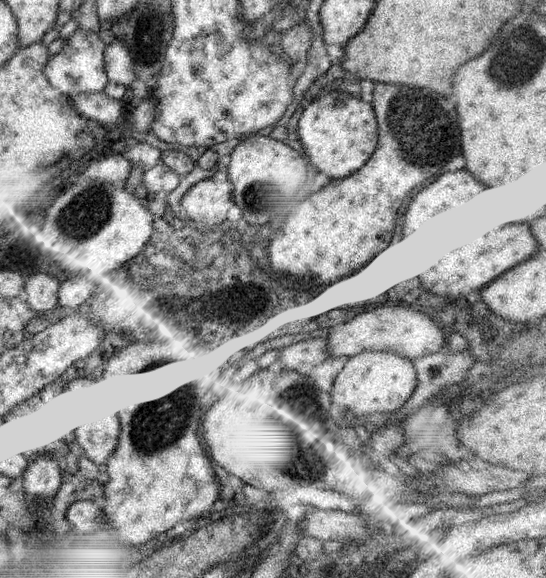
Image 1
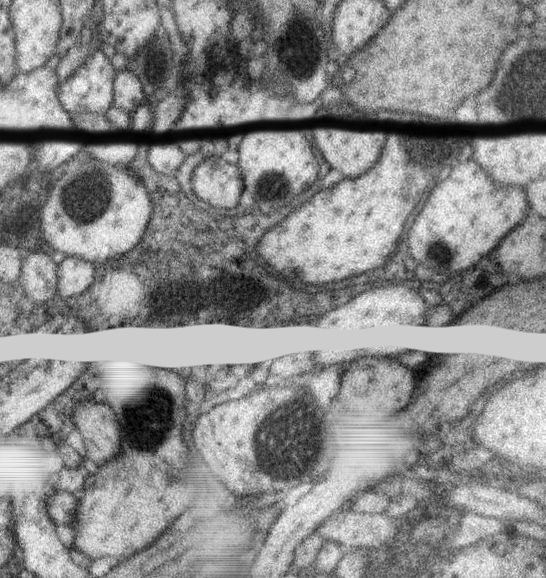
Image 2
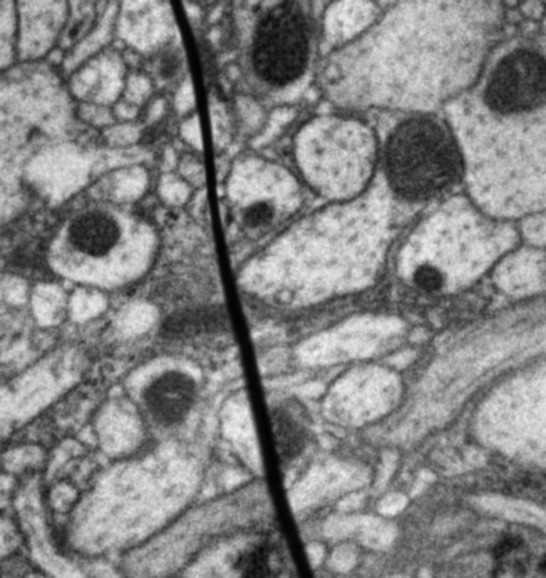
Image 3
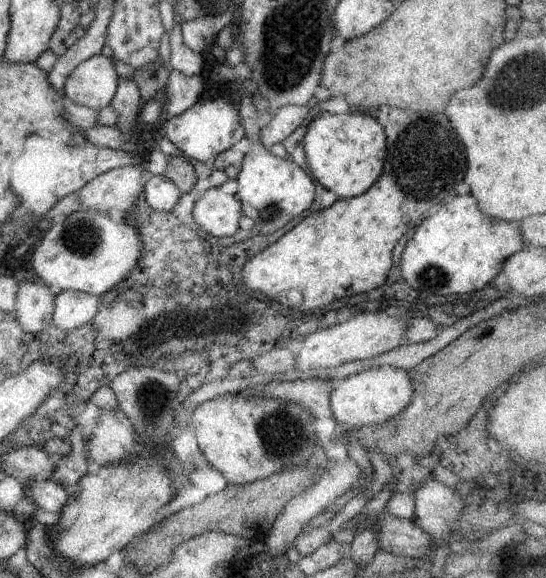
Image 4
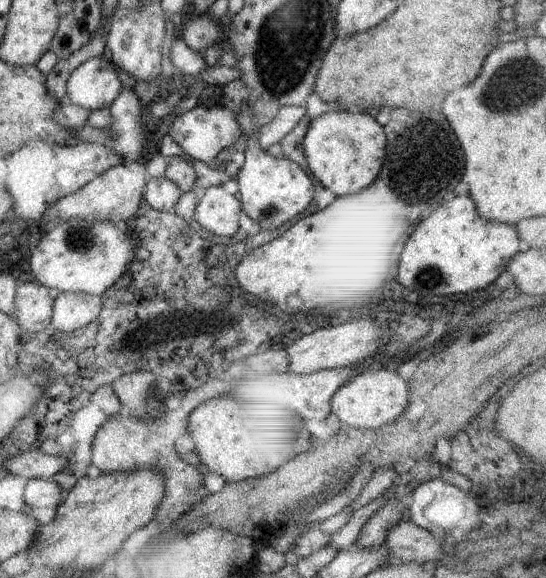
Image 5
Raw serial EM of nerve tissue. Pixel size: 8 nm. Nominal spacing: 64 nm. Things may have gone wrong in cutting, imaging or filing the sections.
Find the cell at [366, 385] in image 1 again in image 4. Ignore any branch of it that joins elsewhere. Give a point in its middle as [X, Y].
[368, 400]

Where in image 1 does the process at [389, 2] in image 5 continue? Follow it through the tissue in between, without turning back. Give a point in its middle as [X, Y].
[344, 15]

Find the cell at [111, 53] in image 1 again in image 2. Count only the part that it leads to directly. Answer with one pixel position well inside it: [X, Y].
[128, 92]

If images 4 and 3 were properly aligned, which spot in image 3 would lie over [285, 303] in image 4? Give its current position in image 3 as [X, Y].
[271, 306]

